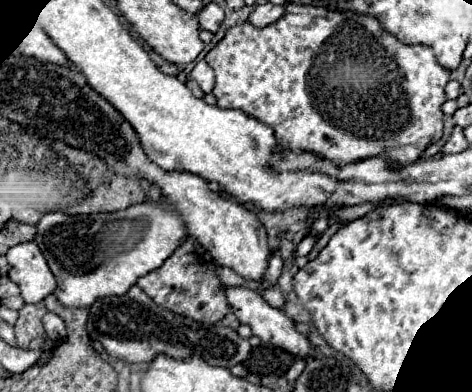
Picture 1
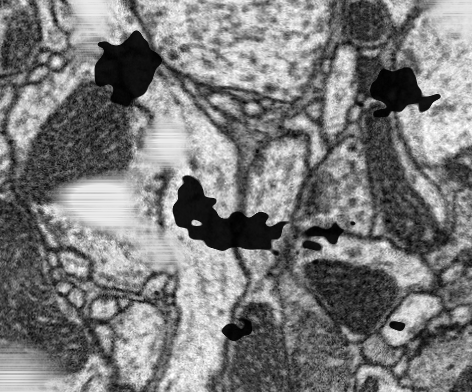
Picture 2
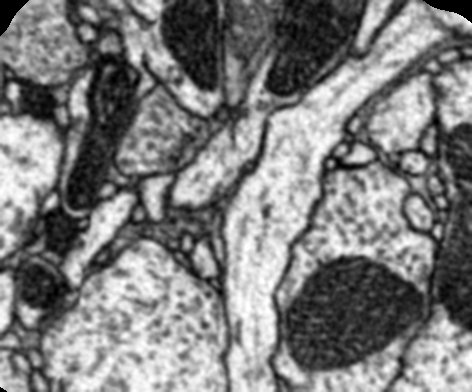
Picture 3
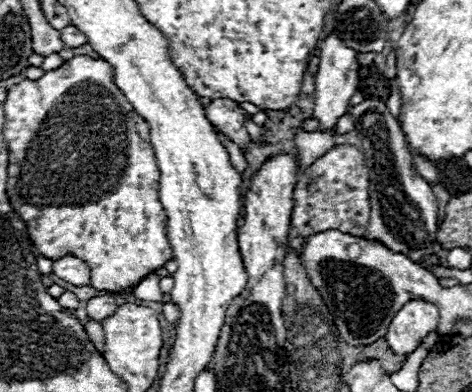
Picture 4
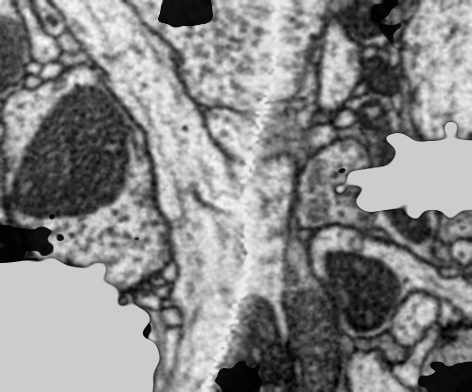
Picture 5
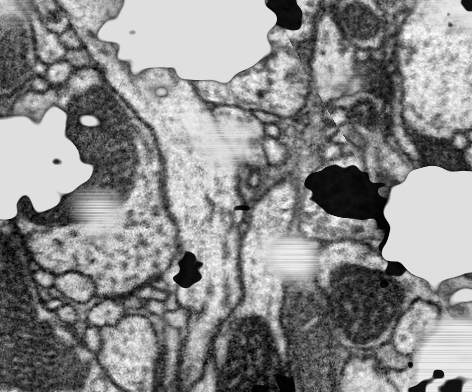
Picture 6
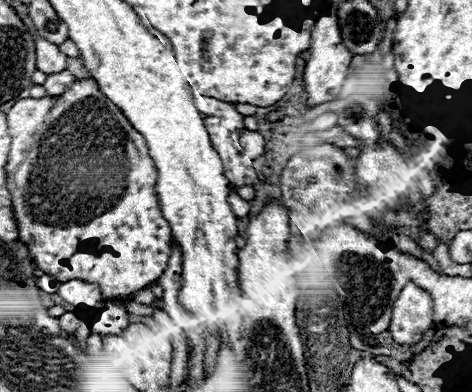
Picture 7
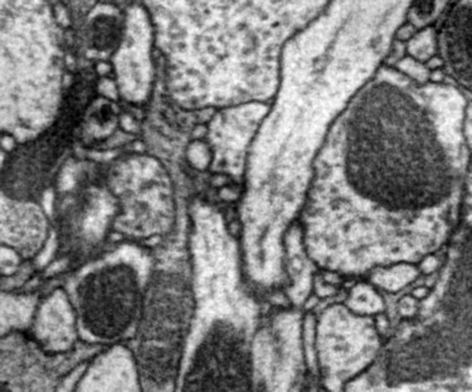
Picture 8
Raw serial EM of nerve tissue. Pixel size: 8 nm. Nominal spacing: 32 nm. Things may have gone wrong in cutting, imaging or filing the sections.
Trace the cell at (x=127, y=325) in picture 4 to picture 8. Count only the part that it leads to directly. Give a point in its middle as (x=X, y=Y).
(x=345, y=344)

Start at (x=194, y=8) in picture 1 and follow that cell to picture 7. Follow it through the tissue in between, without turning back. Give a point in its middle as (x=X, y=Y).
(x=95, y=343)

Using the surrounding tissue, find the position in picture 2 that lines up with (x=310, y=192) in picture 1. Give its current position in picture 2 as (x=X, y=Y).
(x=194, y=123)

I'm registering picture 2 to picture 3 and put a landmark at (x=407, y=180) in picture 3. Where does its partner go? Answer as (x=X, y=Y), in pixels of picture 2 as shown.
(x=101, y=288)

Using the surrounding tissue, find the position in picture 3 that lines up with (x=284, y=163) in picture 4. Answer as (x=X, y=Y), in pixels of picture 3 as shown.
(x=183, y=191)

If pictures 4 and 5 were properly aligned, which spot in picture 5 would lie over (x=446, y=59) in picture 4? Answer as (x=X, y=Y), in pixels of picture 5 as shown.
(x=448, y=51)

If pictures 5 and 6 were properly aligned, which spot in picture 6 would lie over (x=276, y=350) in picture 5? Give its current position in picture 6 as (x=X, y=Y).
(x=274, y=368)

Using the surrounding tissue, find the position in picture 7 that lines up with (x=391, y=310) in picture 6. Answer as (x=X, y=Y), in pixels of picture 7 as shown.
(x=385, y=296)

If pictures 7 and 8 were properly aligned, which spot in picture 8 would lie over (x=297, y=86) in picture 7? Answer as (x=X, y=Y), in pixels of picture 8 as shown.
(x=160, y=88)

